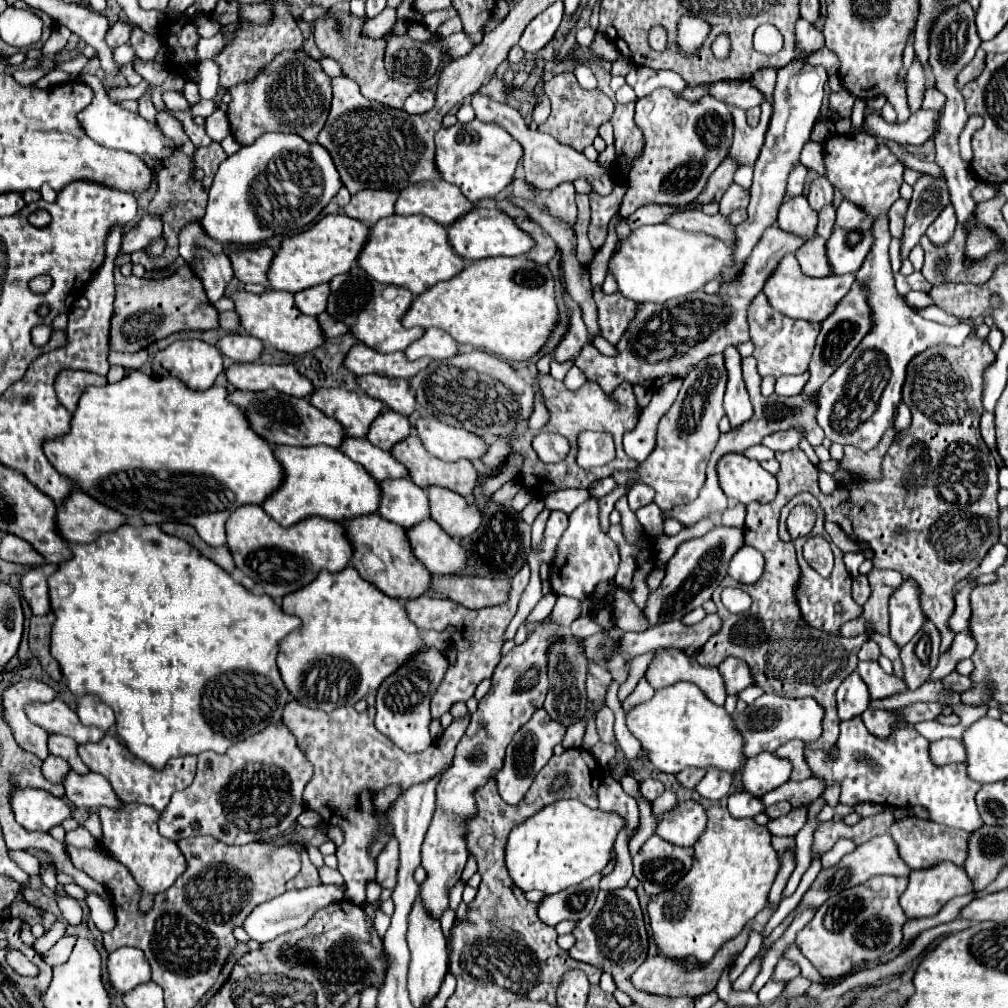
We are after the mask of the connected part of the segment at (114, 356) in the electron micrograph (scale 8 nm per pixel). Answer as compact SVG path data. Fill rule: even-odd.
M147 350L145 352L137 352L137 354L119 354L119 352L111 352L109 354L109 364L119 364L123 368L141 368L143 362L147 360Z

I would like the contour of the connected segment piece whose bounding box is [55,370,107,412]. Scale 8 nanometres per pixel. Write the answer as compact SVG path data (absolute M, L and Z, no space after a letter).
M71 370L71 372L61 372L61 376L57 376L57 398L59 402L69 410L75 412L81 394L85 392L85 388L89 386L105 386L107 378L105 376L97 376L93 372L83 372L83 370Z

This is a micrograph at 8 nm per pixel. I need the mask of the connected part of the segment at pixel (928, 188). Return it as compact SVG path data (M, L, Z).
M923 174L913 184L913 198L905 216L905 236L901 242L901 256L907 258L909 250L919 244L929 224L949 204L949 188L945 180L937 180L931 174Z

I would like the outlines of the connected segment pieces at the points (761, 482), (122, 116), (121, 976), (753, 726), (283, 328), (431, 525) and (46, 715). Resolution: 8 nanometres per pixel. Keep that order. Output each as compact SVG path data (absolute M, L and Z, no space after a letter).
M727 454L717 464L719 484L727 498L741 504L771 502L777 496L777 478L761 468L759 462L743 454Z
M81 72L81 78L93 88L95 92L95 98L93 98L93 104L89 104L89 108L85 108L83 112L77 114L77 118L81 120L87 136L91 136L95 142L103 144L105 148L113 148L113 150L125 150L125 152L131 152L135 156L151 156L157 164L163 164L167 158L173 156L175 152L175 144L171 138L167 138L161 128L157 124L151 124L147 122L145 118L141 118L137 112L129 112L125 108L121 108L119 104L113 104L107 94L105 94L105 88L101 84L101 80L97 76L91 76L91 74L85 74Z
M119 948L109 954L109 980L121 994L151 980L151 966L145 954L137 948Z
M763 694L755 704L747 706L741 714L735 716L735 724L737 724L737 730L745 736L745 756L757 756L761 752L775 752L781 744L793 740L793 738L799 738L803 742L815 742L821 732L823 732L823 716L825 716L825 710L813 700L813 698L783 698L783 696L775 696L775 694Z
M245 290L235 292L231 296L235 302L235 310L241 318L241 326L247 334L257 336L259 340L265 340L267 344L275 346L277 350L289 352L289 354L305 354L319 346L323 346L325 336L315 316L305 316L295 306L295 298L289 292L279 290L265 290L263 294L249 294Z
M435 520L417 524L413 532L407 530L407 536L413 544L415 556L435 576L459 574L467 566L467 552L465 548L461 548L461 542L449 536Z
M59 698L53 700L53 704L35 704L29 706L29 720L45 728L49 734L63 734L73 738L77 744L89 744L99 742L105 732L101 728L83 726L77 720L77 714Z

